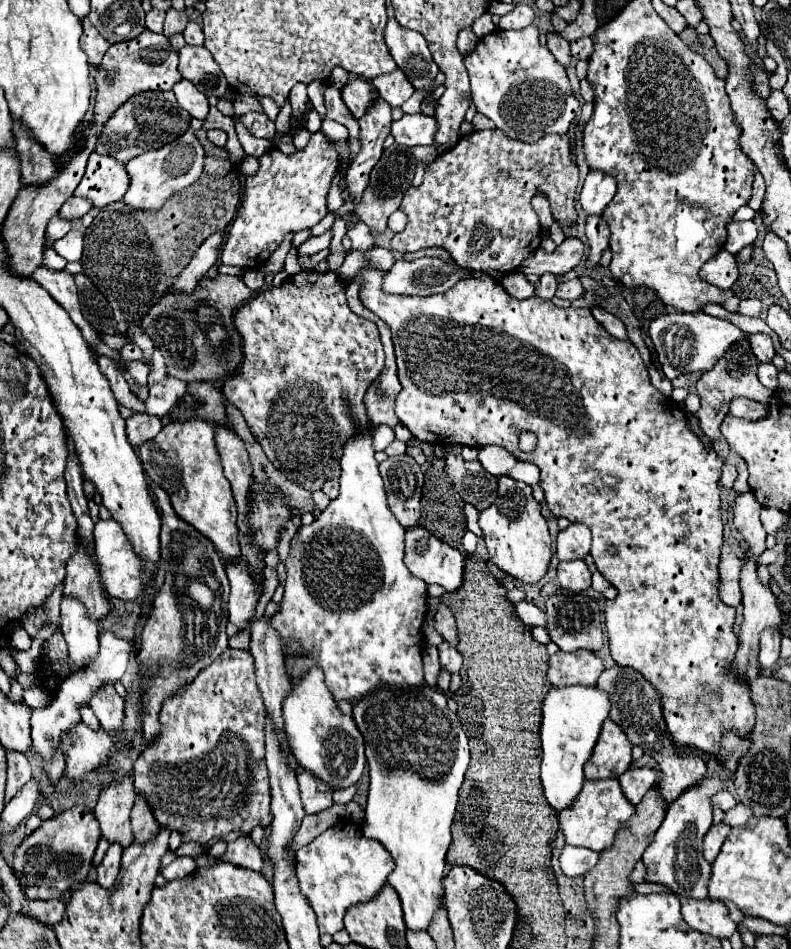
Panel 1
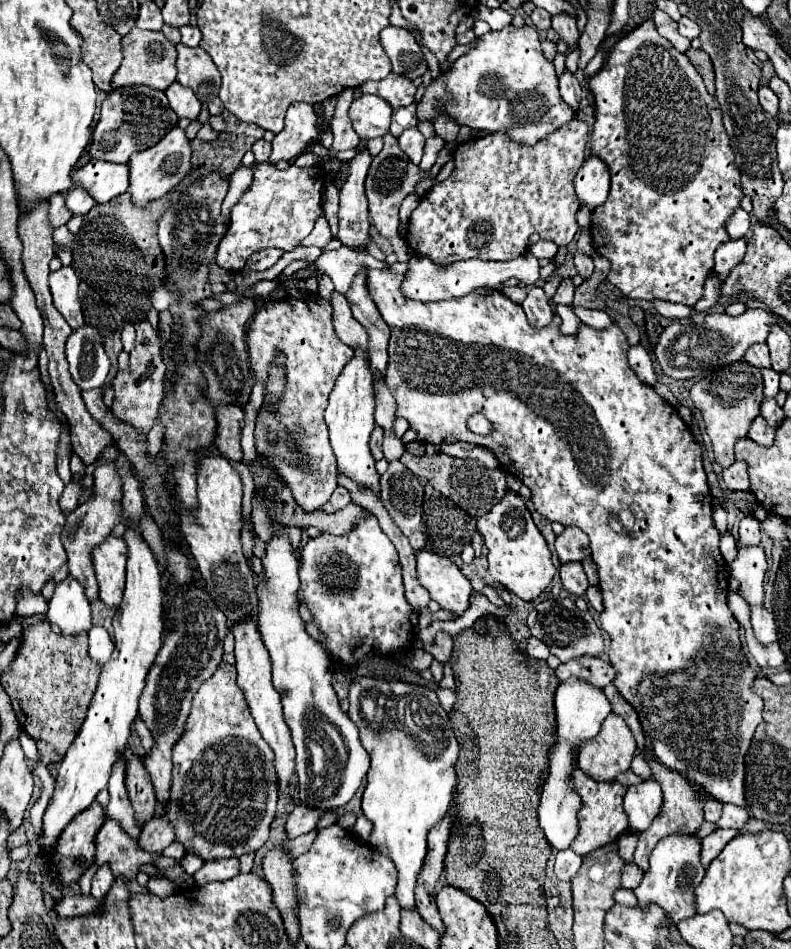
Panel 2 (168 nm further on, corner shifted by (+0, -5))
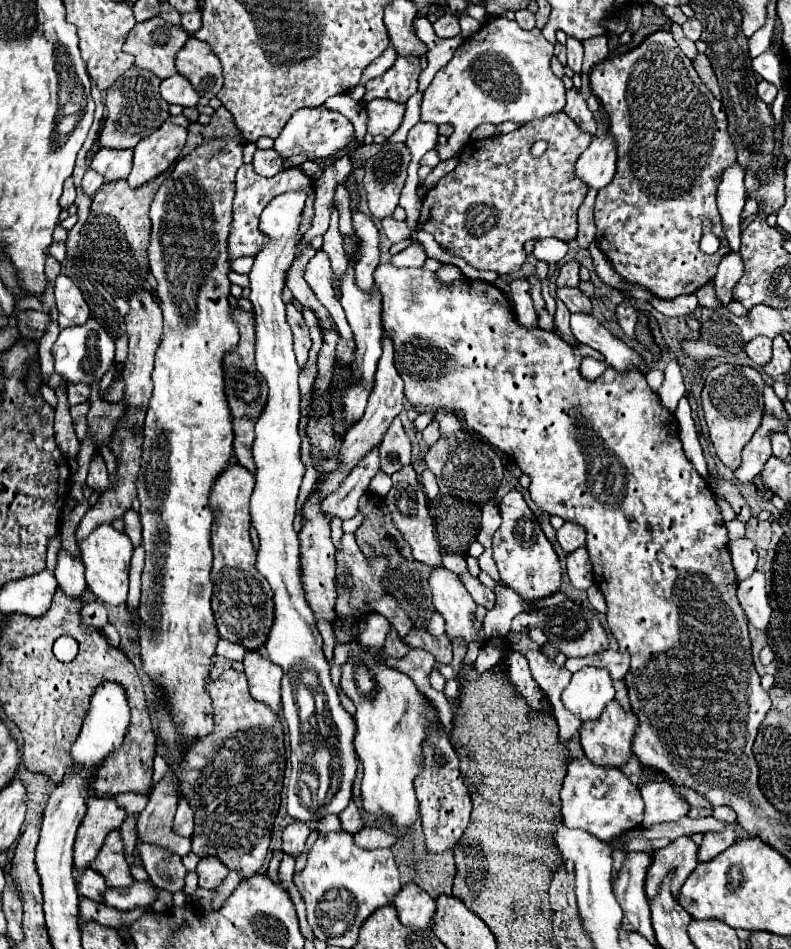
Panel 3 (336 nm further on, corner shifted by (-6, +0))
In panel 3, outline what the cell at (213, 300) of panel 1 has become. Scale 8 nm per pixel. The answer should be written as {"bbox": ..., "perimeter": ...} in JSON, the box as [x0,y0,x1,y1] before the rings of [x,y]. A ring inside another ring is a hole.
{"bbox":[223,311,267,419],"perimeter":[[[233,311],[233,319],[239,323],[239,333],[241,339],[235,345],[235,349],[231,349],[225,357],[223,357],[223,371],[225,371],[225,395],[229,401],[229,409],[233,413],[233,417],[251,417],[255,419],[265,405],[267,399],[267,383],[263,381],[263,377],[259,377],[259,371],[255,367],[255,323],[253,323],[253,315],[249,311]]]}

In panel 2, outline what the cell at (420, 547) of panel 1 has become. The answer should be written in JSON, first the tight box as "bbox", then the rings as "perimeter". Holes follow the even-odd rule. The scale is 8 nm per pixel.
{"bbox":[415,550,473,618],"perimeter":[[[419,550],[415,558],[419,584],[429,592],[431,600],[439,602],[439,606],[449,610],[455,618],[463,616],[469,608],[473,588],[461,570],[447,556],[439,556],[429,550]]]}

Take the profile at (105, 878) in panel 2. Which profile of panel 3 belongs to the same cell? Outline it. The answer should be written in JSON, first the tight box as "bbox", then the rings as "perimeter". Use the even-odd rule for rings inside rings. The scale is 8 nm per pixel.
{"bbox":[77,869,107,903],"perimeter":[[[85,869],[83,875],[77,881],[79,895],[85,895],[85,897],[97,901],[97,903],[101,903],[105,889],[107,889],[107,885],[103,881],[103,875],[101,873],[95,873],[93,869]]]}

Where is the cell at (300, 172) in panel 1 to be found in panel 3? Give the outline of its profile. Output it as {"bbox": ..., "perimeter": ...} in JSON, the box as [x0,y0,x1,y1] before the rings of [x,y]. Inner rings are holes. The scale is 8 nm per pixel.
{"bbox":[229,165,315,259],"perimeter":[[[241,165],[237,171],[237,193],[233,199],[233,223],[231,223],[231,235],[229,235],[229,257],[231,259],[239,259],[245,255],[255,255],[259,253],[259,249],[263,247],[263,241],[267,241],[267,237],[263,237],[263,233],[259,233],[259,215],[263,213],[265,205],[269,205],[269,201],[281,193],[287,191],[305,191],[307,193],[307,205],[303,209],[303,217],[301,217],[301,225],[299,225],[299,235],[303,235],[311,225],[313,225],[313,201],[315,201],[315,183],[311,177],[307,177],[299,167],[293,169],[285,169],[283,173],[277,173],[275,177],[259,177],[253,171],[253,165]]]}

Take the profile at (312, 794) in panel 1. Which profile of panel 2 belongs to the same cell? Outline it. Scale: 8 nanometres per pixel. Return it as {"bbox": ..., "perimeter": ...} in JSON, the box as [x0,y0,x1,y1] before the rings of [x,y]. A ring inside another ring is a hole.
{"bbox":[285,806,323,840],"perimeter":[[[297,806],[293,808],[293,812],[289,814],[287,818],[287,824],[285,824],[285,834],[287,834],[287,840],[293,840],[301,834],[307,834],[315,828],[315,824],[319,822],[319,818],[323,816],[321,810],[309,810],[307,806]]]}

